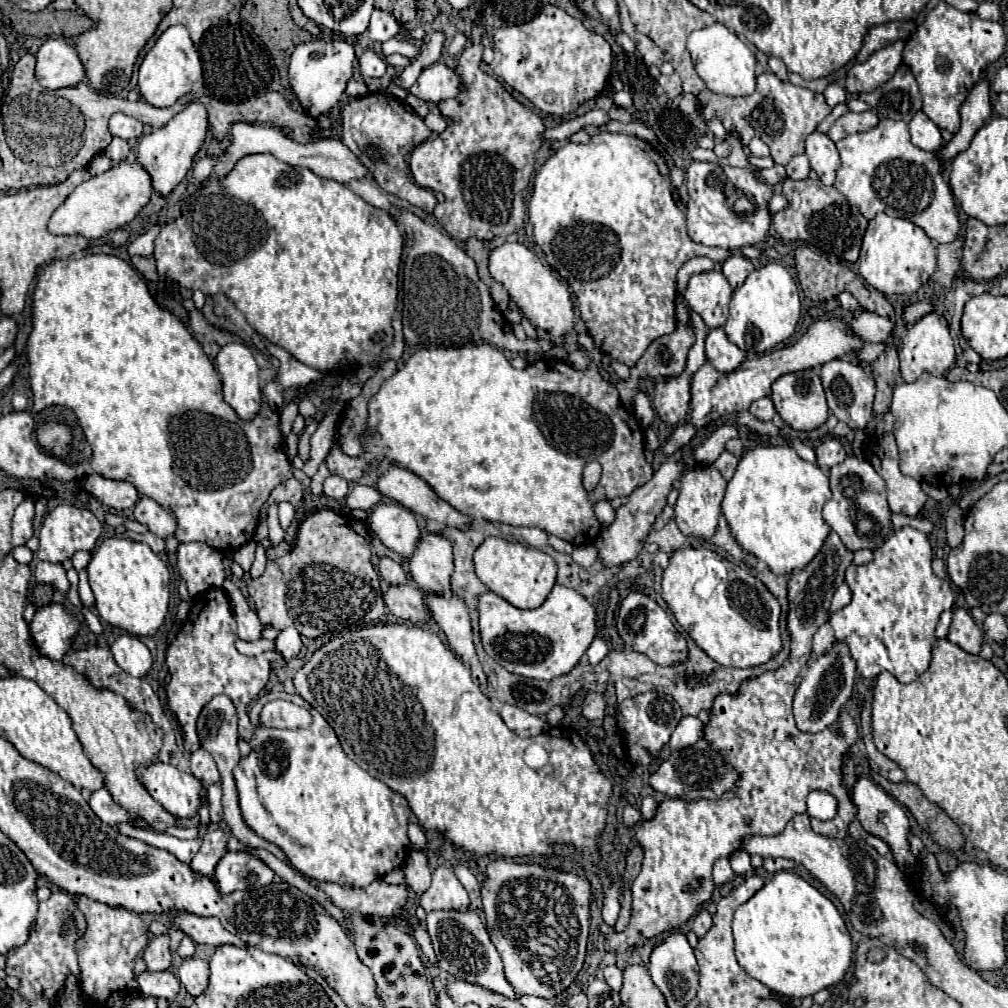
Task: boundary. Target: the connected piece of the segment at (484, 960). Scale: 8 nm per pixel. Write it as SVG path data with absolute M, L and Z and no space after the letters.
M433 910L427 914L427 932L431 936L439 966L451 976L471 984L493 988L495 980L501 980L501 958L489 940L485 924L473 910Z

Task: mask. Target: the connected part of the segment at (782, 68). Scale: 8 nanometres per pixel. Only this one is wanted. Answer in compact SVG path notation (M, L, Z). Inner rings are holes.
M769 58L769 68L771 68L771 72L773 72L779 80L787 82L787 66L783 64L781 58Z

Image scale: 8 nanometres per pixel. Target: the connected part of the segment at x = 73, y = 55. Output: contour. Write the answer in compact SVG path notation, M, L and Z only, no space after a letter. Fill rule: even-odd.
M61 38L45 40L39 46L35 58L35 78L45 88L67 88L77 86L81 80L85 80L85 68L75 48Z

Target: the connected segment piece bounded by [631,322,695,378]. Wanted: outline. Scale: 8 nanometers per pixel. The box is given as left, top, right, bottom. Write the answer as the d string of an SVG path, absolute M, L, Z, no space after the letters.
M677 322L675 332L665 334L649 344L639 362L631 368L633 378L679 376L685 370L687 352L695 342L695 334Z

